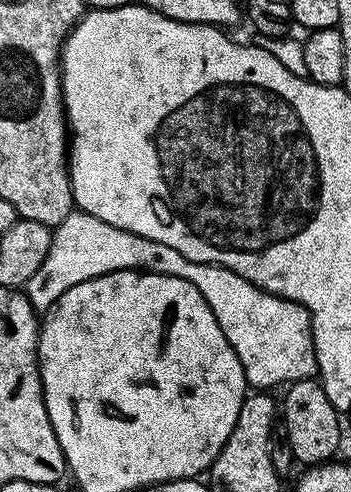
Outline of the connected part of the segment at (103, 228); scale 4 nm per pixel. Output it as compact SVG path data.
M75 211L64 219L64 223L53 226L48 255L44 263L40 263L40 271L28 279L24 292L34 312L42 315L53 309L60 295L76 287L76 283L84 283L121 269L172 275L192 283L196 291L204 295L204 303L212 307L212 315L216 315L216 323L220 323L224 339L228 339L232 351L236 351L240 367L244 367L246 384L251 390L270 391L273 385L286 387L296 381L318 377L310 312L300 303L272 295L223 265L184 259L184 255L173 247L156 243L156 239L144 239L144 235L136 235L120 227L112 227L112 223L96 219L96 215Z

